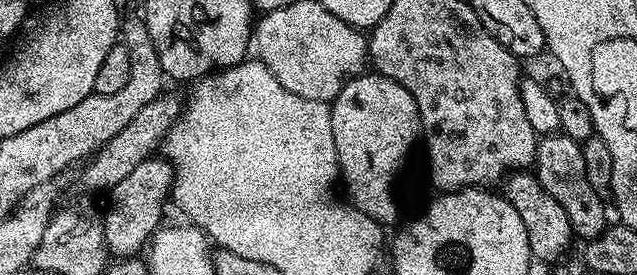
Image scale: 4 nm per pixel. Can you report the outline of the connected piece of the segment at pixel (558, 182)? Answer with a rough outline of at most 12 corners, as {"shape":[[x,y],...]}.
{"shape":[[539,136],[532,172],[575,238],[608,228],[579,142]]}

